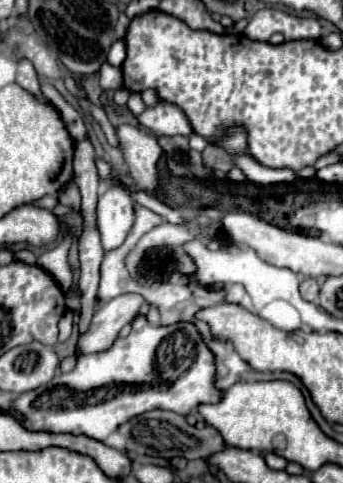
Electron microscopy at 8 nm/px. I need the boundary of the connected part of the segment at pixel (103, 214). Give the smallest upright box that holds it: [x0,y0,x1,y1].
[96,177,134,251]

